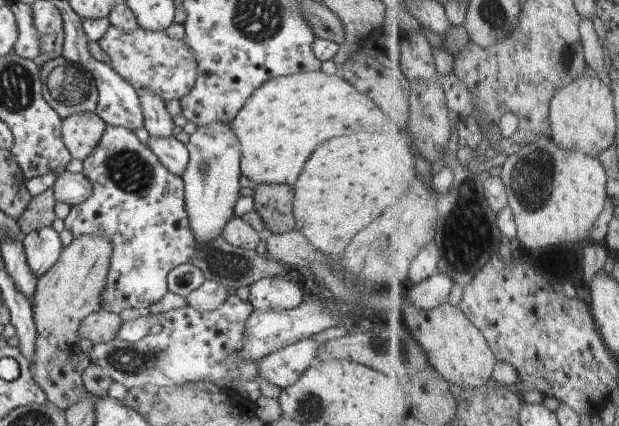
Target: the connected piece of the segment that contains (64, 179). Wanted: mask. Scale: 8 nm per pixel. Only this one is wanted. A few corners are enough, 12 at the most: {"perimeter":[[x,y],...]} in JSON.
{"perimeter":[[65,170],[52,188],[57,201],[73,206],[87,200],[92,182]]}

